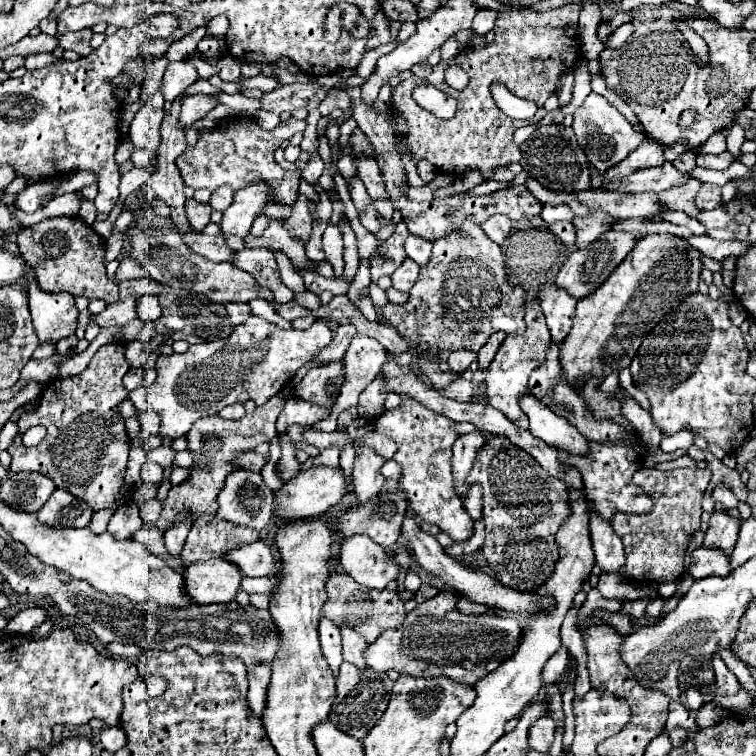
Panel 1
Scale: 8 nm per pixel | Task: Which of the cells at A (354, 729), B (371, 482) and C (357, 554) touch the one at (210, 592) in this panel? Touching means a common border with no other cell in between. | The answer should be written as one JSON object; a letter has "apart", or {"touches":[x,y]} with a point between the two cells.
{"A":"apart","B":"apart","C":"apart"}

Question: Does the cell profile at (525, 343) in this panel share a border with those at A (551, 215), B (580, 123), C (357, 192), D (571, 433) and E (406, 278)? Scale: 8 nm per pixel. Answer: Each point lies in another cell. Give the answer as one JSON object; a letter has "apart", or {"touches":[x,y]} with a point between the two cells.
{"A":"apart","B":"apart","C":"apart","D":{"touches":[524,411]},"E":"apart"}

